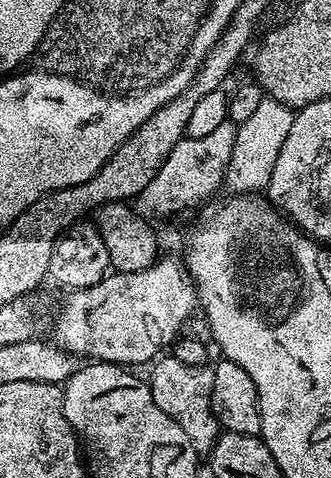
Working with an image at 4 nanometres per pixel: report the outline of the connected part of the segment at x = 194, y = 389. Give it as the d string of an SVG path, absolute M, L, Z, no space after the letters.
M160 357L151 364L150 370L152 370L152 376L147 376L146 382L152 388L152 396L158 409L162 409L166 417L182 425L186 437L190 437L197 453L211 451L212 446L216 444L216 439L222 434L220 422L212 412L212 386L214 385L212 367L182 365L182 361L177 359Z

